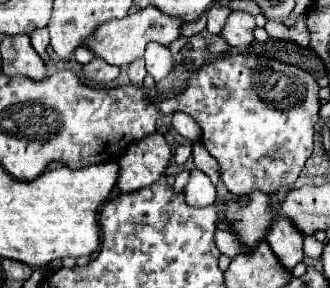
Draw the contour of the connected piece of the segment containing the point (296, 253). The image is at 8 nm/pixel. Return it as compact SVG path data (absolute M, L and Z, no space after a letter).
M282 216L276 218L266 240L268 240L272 252L276 254L278 262L288 272L292 272L294 266L302 262L302 258L304 258L304 254L302 254L302 234L290 222L286 222L286 218L282 218Z

